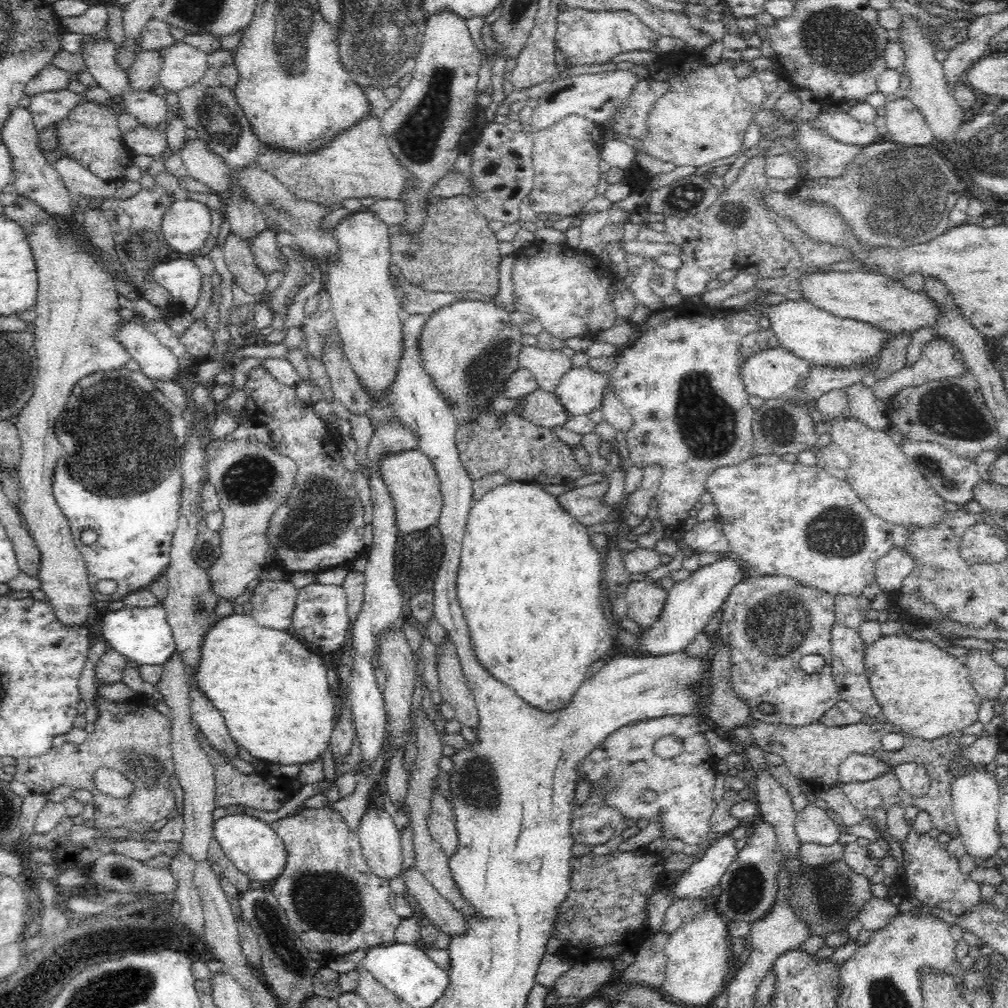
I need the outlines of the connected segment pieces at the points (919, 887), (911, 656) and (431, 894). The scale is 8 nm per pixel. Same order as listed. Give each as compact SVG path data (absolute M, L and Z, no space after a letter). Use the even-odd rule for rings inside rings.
M915 820L907 822L910 827L906 842L900 844L904 853L905 883L902 891L932 907L949 910L954 916L970 912L980 903L980 883L972 880L970 873L960 872L959 860L952 857L947 846L930 834L918 834L912 829Z
M898 634L881 636L867 645L863 663L886 722L900 727L902 734L934 740L974 724L983 700L996 700L1006 680L992 653L972 649L961 659L931 641Z
M415 866L402 874L407 892L415 898L421 912L436 925L440 931L453 936L462 936L468 930L466 917L446 900L428 879Z

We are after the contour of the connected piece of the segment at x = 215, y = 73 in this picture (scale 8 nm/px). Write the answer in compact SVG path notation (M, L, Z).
M222 50L208 55L207 69L204 76L192 86L178 93L181 114L186 128L196 137L202 139L214 154L222 156L231 170L244 170L255 162L261 142L252 132L252 125L235 98L234 90L222 86L219 74L220 68L232 64L234 50Z

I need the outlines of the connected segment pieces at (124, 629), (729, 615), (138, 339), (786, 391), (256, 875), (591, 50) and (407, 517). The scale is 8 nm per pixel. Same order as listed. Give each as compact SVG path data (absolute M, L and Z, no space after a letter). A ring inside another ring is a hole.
M161 603L144 608L122 607L104 613L102 636L109 647L139 665L163 665L177 650L173 629Z
M748 576L726 597L715 645L730 647L730 685L732 694L750 705L750 718L772 724L788 724L797 727L816 723L819 718L839 700L839 692L832 678L832 655L830 631L835 620L835 596L822 590L800 584L789 576ZM806 654L820 654L825 665L813 674L802 670L799 660ZM760 704L772 704L775 710L769 715L758 709Z
M131 320L120 323L116 341L128 349L128 355L138 362L144 375L154 380L178 383L180 358L174 356L144 326Z
M776 347L756 352L744 360L741 376L745 383L745 392L749 396L760 396L765 401L790 396L799 380L807 380L812 366L796 357L786 348Z
M245 814L218 817L214 822L213 837L218 840L224 854L240 871L248 876L250 881L268 885L280 876L286 866L286 847L281 837L272 826Z
M568 7L556 16L555 46L569 66L602 64L620 52L648 51L658 38L660 34L648 28L635 14L624 9L591 11Z
M414 449L384 454L379 460L379 473L391 494L400 533L410 534L438 524L443 507L443 494L436 469L424 452Z

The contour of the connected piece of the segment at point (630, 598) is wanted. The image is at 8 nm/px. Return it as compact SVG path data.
M652 580L632 582L625 596L627 616L639 624L642 630L649 629L660 618L667 596L667 590Z

